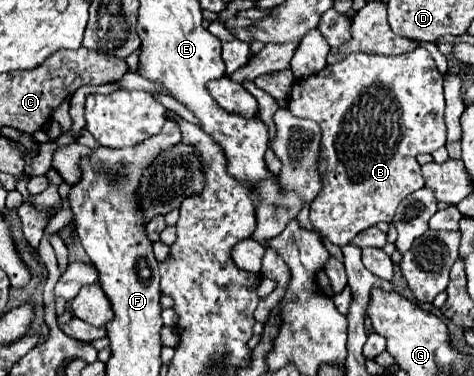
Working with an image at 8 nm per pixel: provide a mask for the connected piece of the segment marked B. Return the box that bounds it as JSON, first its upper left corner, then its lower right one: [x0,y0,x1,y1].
[288,47,446,247]

